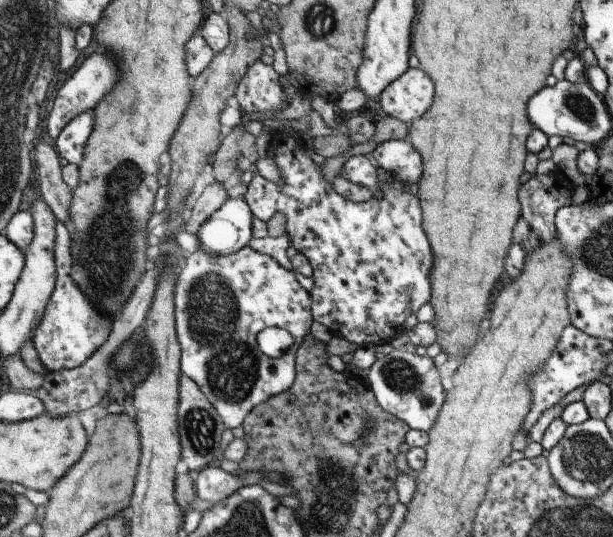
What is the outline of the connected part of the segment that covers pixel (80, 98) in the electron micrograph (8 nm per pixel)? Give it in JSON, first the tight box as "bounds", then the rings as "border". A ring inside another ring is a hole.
{"bounds":[46,53,116,141],"border":[[[92,53],[90,57],[86,57],[80,63],[80,67],[56,89],[54,99],[52,99],[52,107],[46,115],[47,135],[54,141],[60,131],[70,122],[70,119],[76,117],[76,113],[92,109],[112,89],[114,81],[116,81],[116,71],[114,71],[114,59],[110,55]]]}

